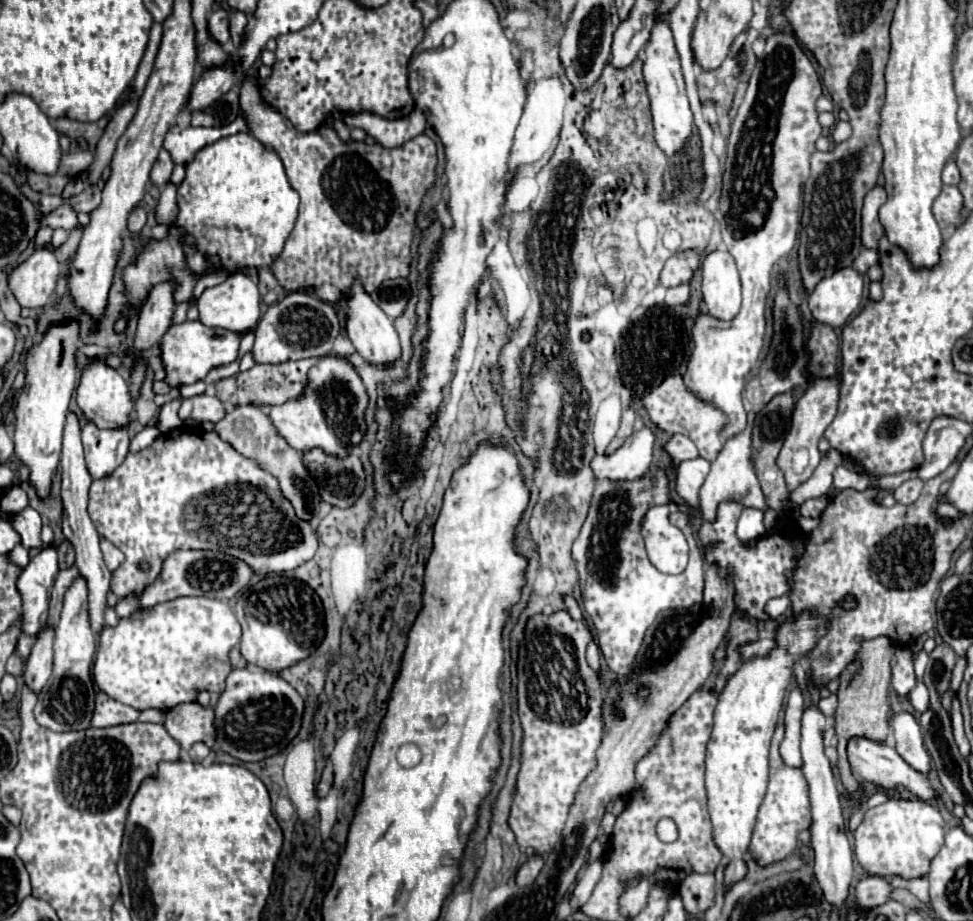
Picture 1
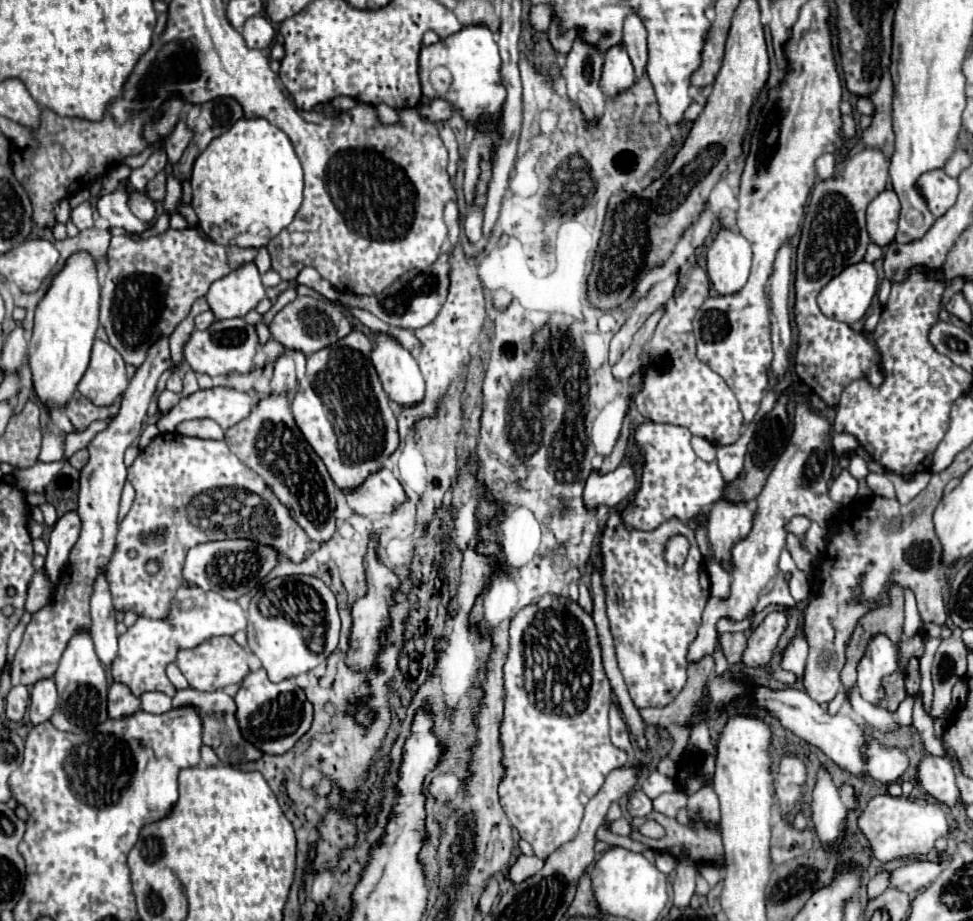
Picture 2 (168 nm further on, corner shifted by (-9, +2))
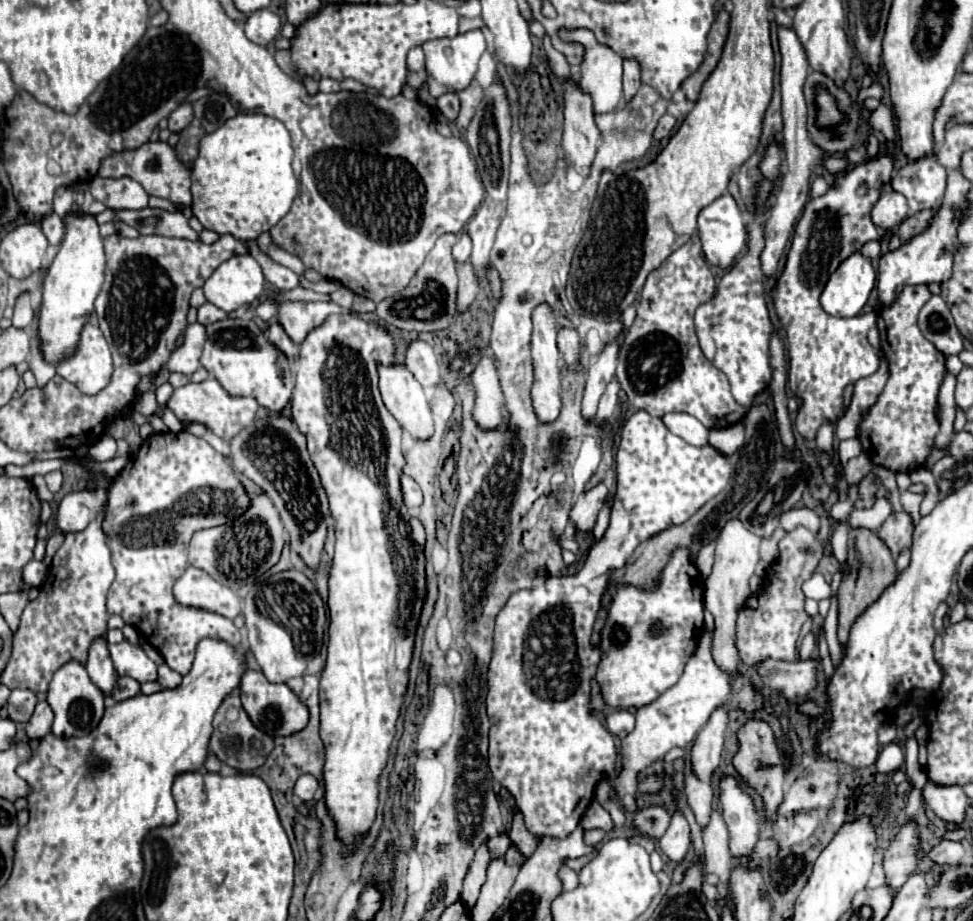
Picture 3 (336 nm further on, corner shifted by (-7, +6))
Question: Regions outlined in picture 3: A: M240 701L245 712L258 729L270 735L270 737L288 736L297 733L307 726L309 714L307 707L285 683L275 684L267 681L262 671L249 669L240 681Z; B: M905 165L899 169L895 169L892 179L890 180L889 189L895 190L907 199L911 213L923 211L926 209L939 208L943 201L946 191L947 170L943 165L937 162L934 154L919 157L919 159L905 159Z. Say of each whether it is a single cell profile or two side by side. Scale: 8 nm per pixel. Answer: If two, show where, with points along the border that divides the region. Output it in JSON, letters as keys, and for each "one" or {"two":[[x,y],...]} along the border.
{"A":"one","B":"one"}

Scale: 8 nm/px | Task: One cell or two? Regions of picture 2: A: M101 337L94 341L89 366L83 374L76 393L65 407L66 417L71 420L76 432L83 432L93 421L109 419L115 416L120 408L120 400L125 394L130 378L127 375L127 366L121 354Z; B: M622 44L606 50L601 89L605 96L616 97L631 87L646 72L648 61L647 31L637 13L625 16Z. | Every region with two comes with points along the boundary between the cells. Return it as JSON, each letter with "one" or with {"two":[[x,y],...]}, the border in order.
{"A":{"two":[[77,390],[98,406],[111,405],[118,397],[120,399]]},"B":{"two":[[621,44],[625,47],[632,63],[636,79]]}}

